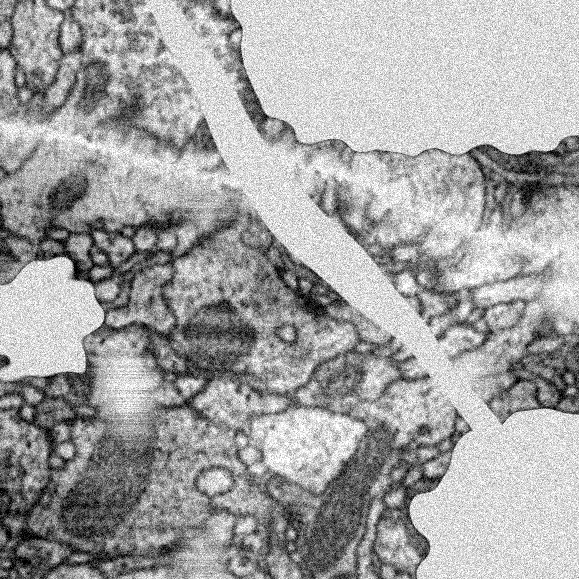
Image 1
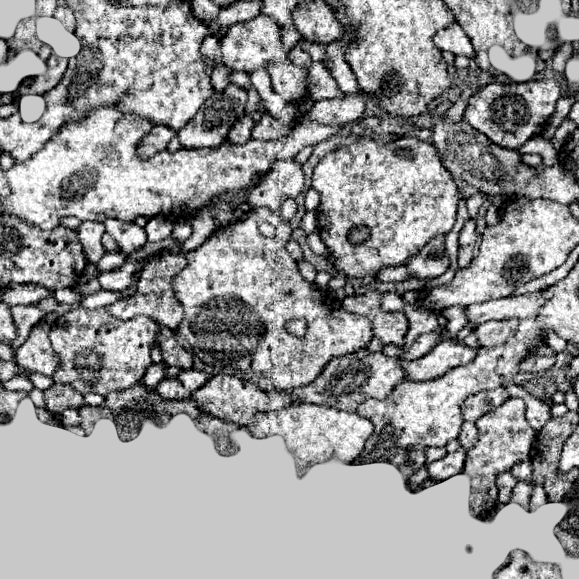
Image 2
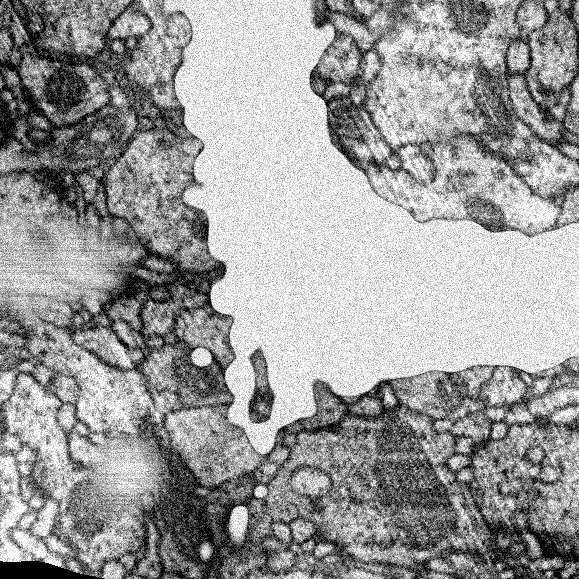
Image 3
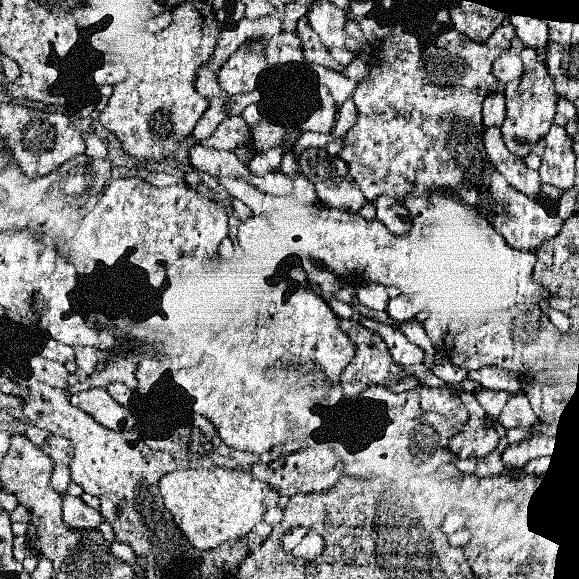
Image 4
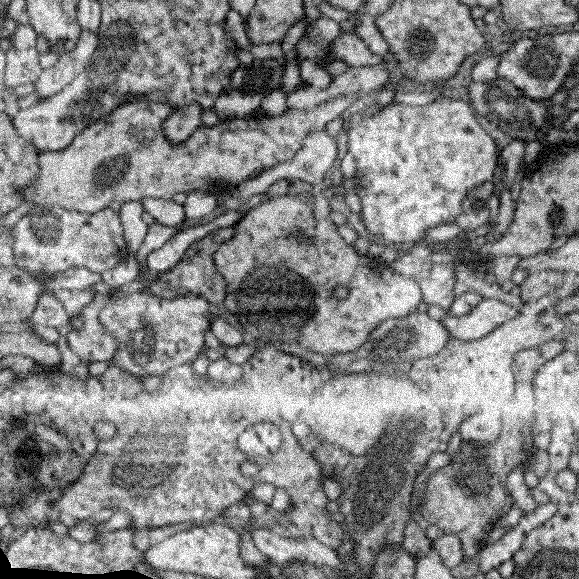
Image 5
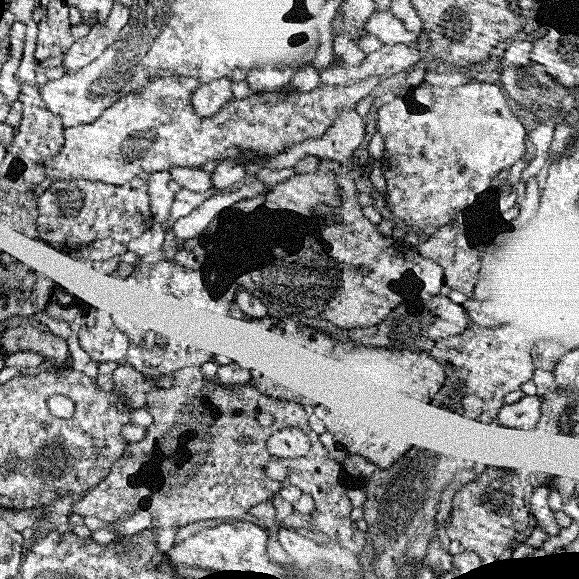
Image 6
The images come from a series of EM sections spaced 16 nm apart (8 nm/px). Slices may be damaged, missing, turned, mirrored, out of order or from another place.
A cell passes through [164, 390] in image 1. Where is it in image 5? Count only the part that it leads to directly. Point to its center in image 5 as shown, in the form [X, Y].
[222, 370]

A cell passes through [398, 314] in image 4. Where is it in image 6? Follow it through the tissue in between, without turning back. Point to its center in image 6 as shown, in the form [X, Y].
[197, 181]

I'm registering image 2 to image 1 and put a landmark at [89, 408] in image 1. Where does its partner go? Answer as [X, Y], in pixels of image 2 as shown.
[96, 395]

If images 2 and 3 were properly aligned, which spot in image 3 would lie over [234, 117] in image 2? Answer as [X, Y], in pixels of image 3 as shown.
[338, 128]

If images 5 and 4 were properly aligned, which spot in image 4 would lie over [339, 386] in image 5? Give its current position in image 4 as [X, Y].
[245, 482]

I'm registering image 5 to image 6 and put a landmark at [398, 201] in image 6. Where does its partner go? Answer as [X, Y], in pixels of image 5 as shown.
[372, 218]

